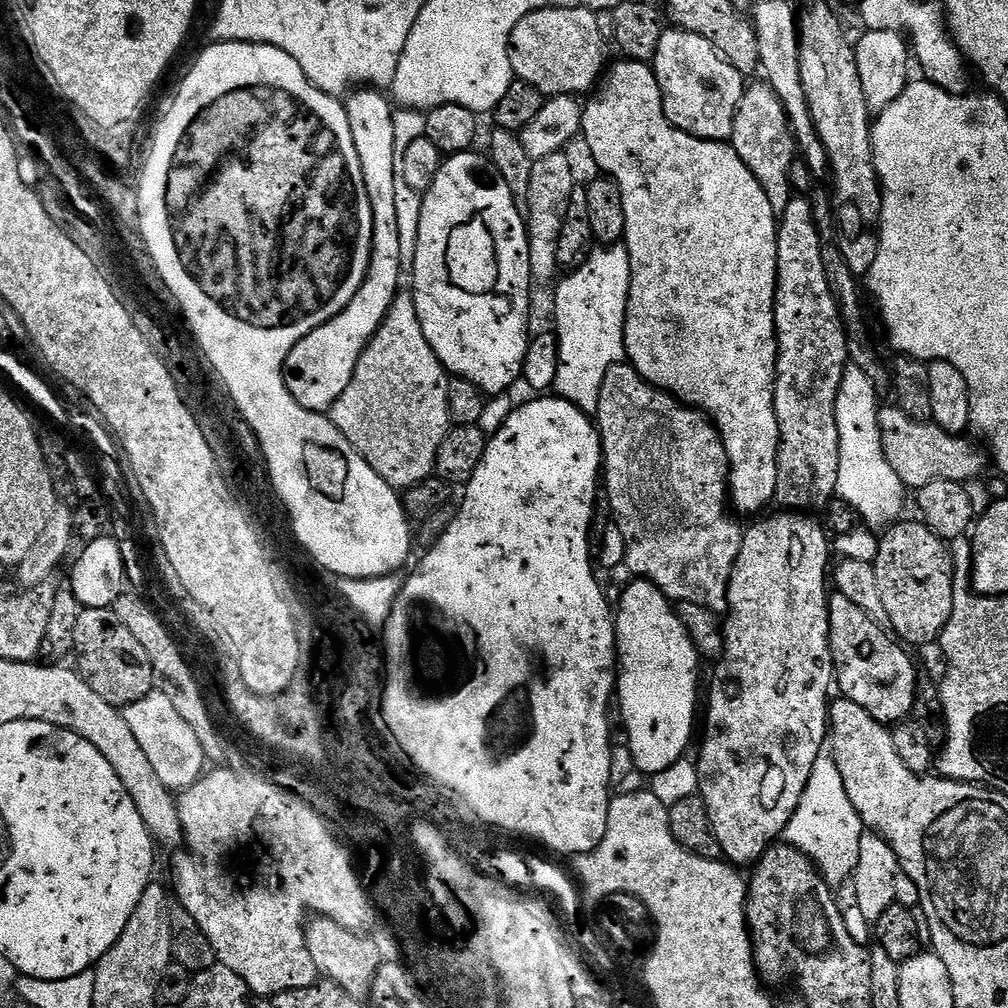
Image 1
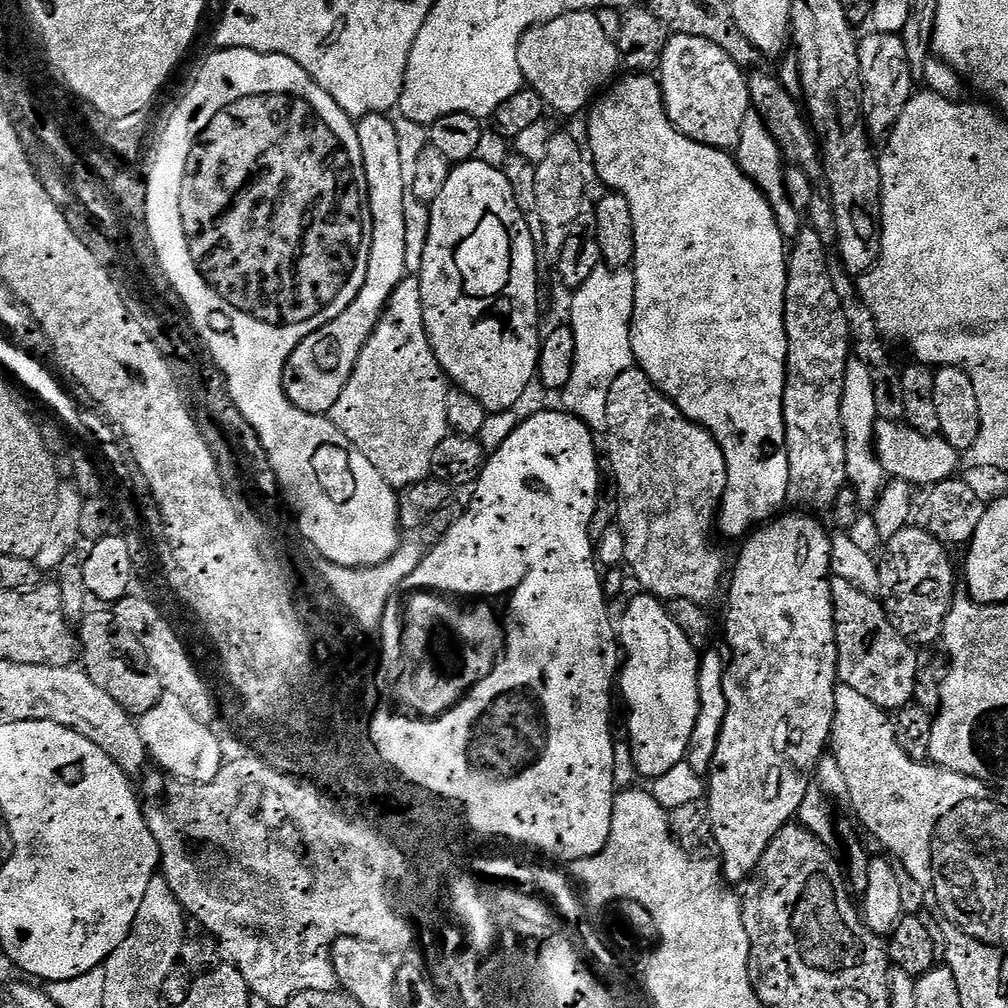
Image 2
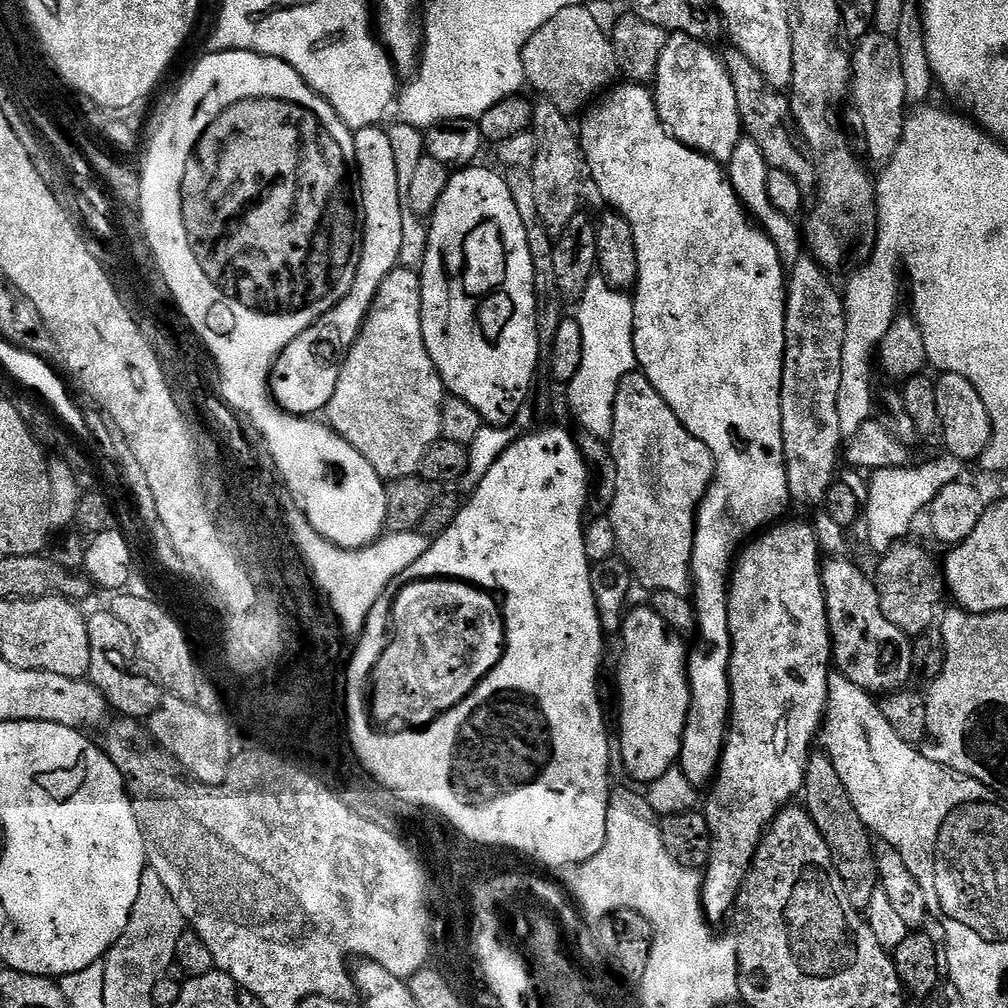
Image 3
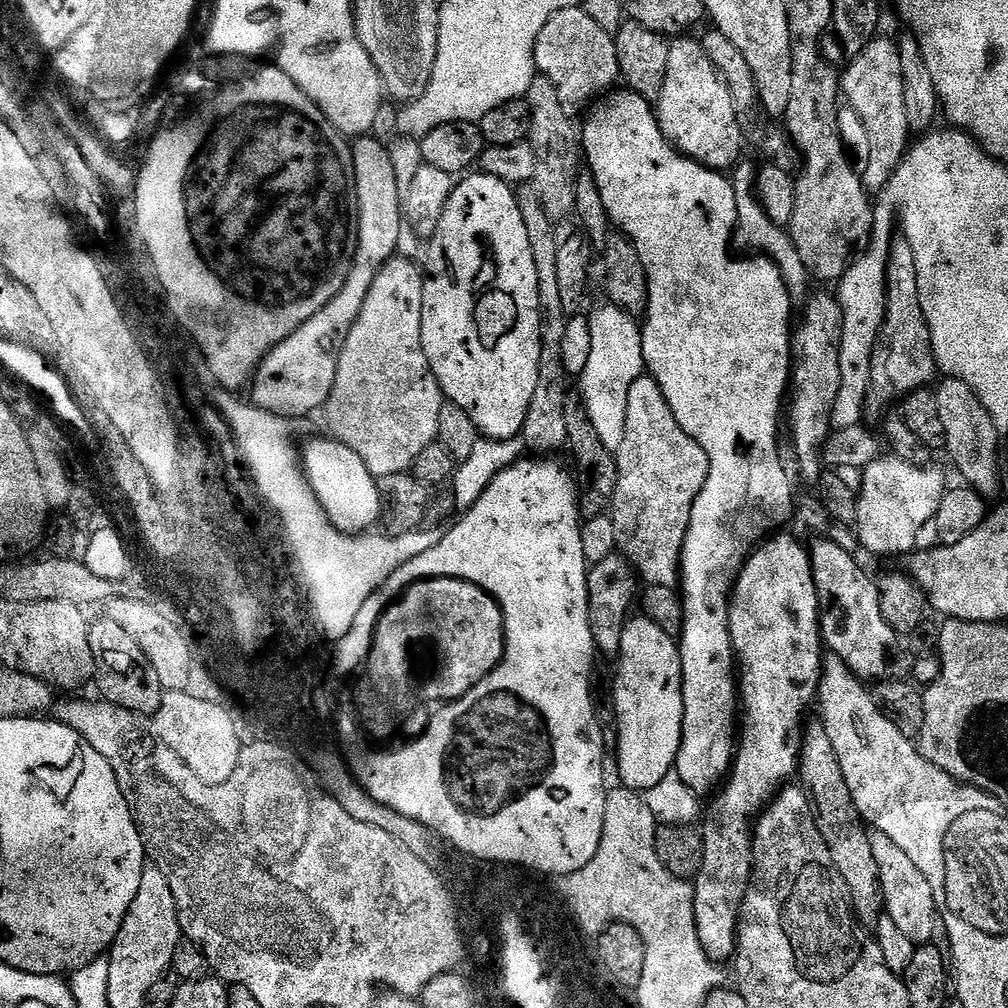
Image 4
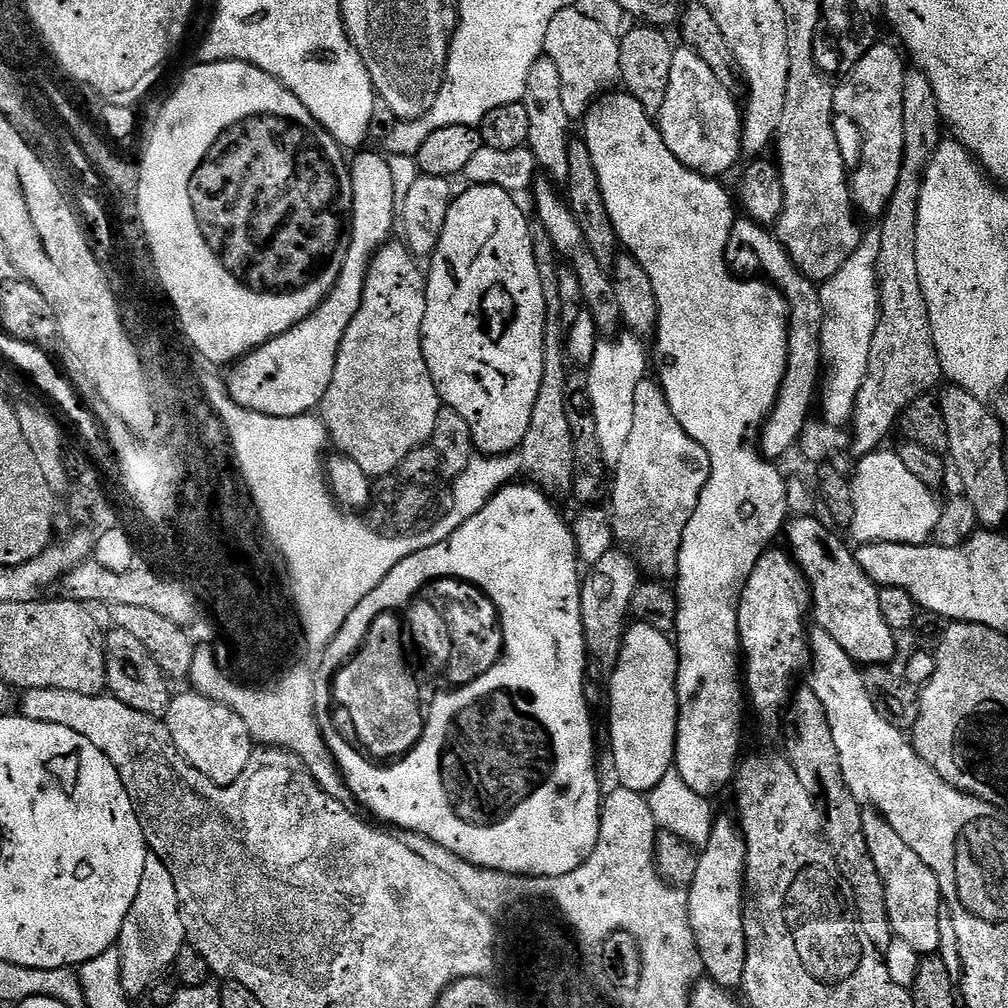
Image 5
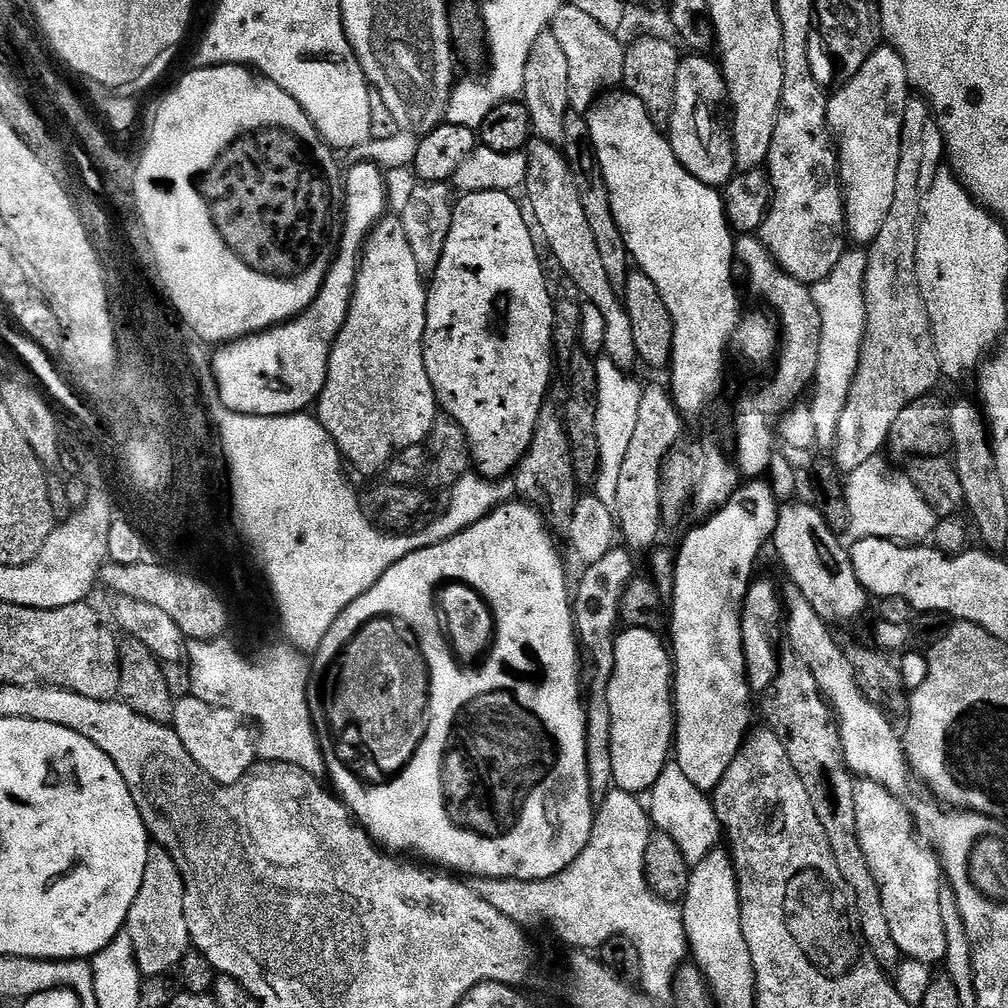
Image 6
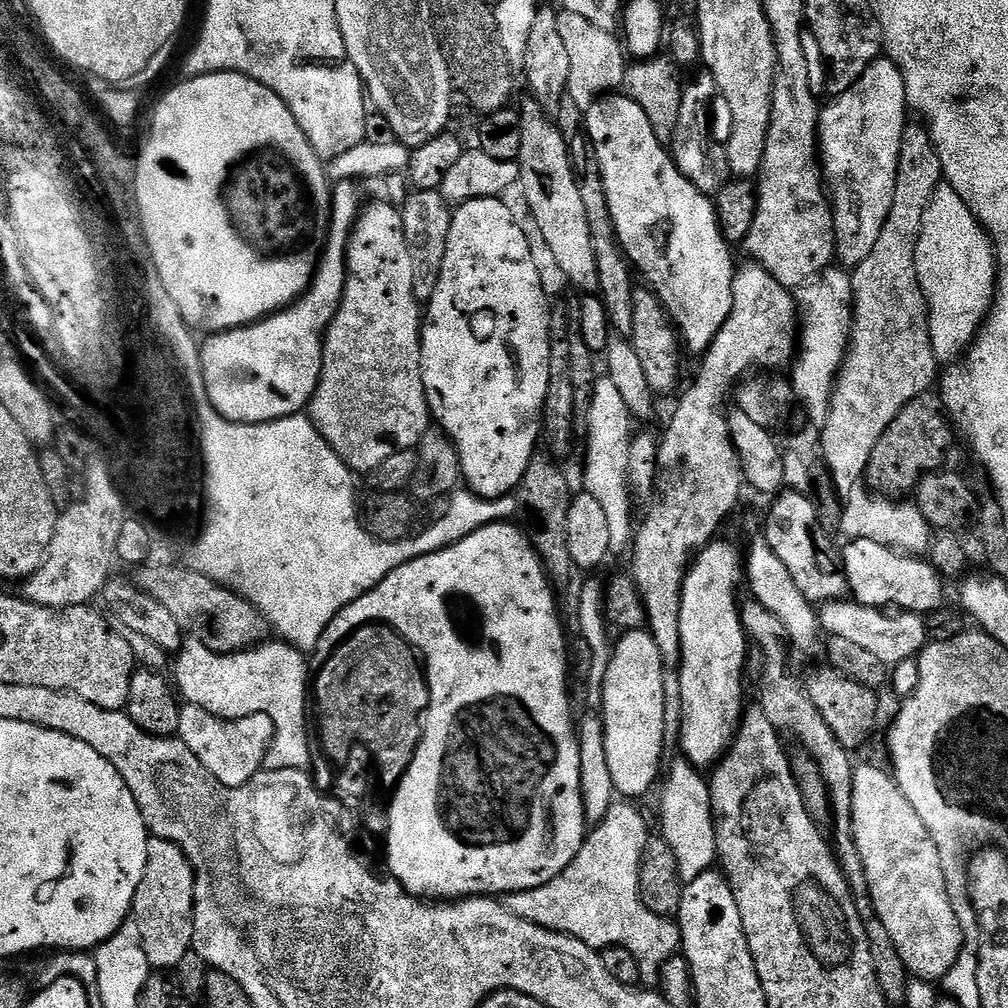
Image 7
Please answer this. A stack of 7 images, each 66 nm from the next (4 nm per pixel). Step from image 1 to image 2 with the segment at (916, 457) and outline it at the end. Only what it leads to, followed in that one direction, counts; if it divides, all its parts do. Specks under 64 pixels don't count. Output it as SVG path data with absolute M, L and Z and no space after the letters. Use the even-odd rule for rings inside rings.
M877 419L872 427L872 446L885 477L905 480L913 486L933 486L943 480L953 479L957 475L956 467L959 469L962 464L961 453L943 436L927 436L899 420Z

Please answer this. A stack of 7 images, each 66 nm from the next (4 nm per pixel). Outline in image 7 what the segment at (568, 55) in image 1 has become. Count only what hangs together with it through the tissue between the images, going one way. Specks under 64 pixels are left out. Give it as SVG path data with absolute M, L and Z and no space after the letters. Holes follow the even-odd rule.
M561 11L557 18L557 28L562 34L563 45L570 54L570 76L567 99L579 108L587 110L601 96L615 93L623 85L626 71L626 48L613 33L598 30L587 18L581 15Z

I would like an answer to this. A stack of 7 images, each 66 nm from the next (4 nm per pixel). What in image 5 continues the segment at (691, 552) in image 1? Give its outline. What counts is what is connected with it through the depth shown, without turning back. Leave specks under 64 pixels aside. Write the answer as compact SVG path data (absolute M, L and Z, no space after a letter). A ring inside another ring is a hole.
M655 379L638 382L638 390L634 390L634 426L614 472L616 477L610 480L610 515L615 543L649 577L675 577L682 534L698 506L712 467L706 450L674 418L674 410L670 410L670 402L666 402L666 394Z

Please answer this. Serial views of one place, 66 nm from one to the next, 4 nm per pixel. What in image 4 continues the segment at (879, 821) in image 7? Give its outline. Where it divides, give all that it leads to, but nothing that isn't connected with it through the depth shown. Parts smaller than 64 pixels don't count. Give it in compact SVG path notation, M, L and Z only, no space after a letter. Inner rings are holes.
M873 831L870 835L870 846L874 850L874 859L878 861L880 875L880 892L884 896L884 912L898 922L898 930L910 942L917 946L927 944L933 939L936 928L938 932L938 913L934 902L934 890L930 890L930 882L926 882L926 874L914 866L914 861L905 854L886 834Z

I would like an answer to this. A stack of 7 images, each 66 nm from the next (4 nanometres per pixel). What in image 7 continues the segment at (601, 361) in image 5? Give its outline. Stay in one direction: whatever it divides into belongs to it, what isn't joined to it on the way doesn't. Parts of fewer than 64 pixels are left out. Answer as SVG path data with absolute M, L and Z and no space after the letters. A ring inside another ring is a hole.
M606 378L597 379L593 390L593 400L590 402L589 412L586 417L588 423L588 449L584 452L584 485L583 491L589 492L602 506L602 514L606 514L606 526L610 530L610 546L612 552L627 553L630 548L630 541L634 536L634 520L632 524L632 504L630 497L630 485L628 483L628 459L630 458L630 441L634 435L632 423L634 417L632 412L622 400L622 394Z

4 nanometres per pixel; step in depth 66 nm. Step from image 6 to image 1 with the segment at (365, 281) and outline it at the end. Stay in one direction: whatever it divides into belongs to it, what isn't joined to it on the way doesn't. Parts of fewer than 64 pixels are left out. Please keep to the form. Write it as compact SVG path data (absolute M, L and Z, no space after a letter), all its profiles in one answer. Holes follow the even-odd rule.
M404 290L390 306L382 326L372 335L372 340L358 358L354 378L350 386L332 403L330 419L334 426L362 454L362 458L391 488L407 490L421 484L433 475L438 458L438 446L448 437L452 415L448 412L448 382L450 374L444 363L434 354L426 334L422 334L422 322L418 322L418 310L411 291Z

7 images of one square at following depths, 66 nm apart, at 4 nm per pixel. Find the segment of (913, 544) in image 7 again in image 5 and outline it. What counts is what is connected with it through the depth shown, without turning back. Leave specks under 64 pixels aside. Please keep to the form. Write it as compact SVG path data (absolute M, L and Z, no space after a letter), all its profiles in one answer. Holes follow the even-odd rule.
M877 450L859 457L855 462L856 464L856 476L851 477L852 481L852 493L854 494L854 518L852 519L852 527L850 529L850 535L856 539L857 545L861 544L877 544L878 542L894 542L895 544L927 544L933 539L933 532L935 526L938 524L940 511L942 507L942 500L936 497L937 493L926 486L926 482L921 482L917 476L910 474L910 470L906 470L906 462L902 462L902 458L898 458L898 454L895 450Z

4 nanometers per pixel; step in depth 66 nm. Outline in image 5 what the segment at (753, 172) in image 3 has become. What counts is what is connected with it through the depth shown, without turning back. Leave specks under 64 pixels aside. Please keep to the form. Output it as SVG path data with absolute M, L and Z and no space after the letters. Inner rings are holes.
M736 218L732 221L729 245L735 248L749 248L756 255L765 277L783 294L788 302L788 354L786 374L783 376L779 394L772 405L768 418L761 427L758 441L765 459L779 461L791 447L797 445L800 434L808 423L808 410L812 406L814 392L818 390L823 363L824 311L820 301L820 289L813 281L804 277L802 270L794 266L790 254L776 237L775 231L760 225L749 218Z

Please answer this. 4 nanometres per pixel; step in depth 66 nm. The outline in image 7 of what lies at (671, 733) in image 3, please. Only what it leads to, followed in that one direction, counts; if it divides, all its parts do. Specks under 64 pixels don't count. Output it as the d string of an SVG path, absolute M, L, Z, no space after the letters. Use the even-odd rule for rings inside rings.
M647 630L638 632L626 632L619 637L620 641L615 641L612 649L612 657L608 663L608 669L605 672L604 678L604 693L602 694L602 702L604 703L604 737L606 738L606 763L610 766L610 778L614 778L614 786L617 793L624 798L636 798L632 796L644 796L652 788L652 783L656 780L656 774L661 773L660 754L664 750L663 729L664 729L664 660L660 657L658 646L654 642L652 633Z

